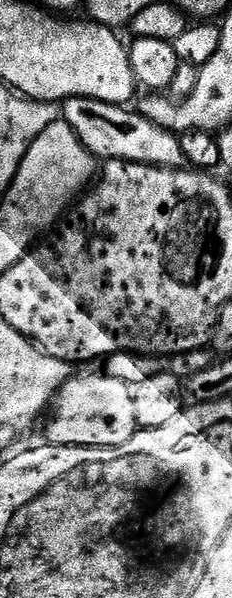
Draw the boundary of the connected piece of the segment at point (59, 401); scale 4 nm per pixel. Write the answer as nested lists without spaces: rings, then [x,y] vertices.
[[[101,373],[101,375],[73,374],[72,378],[64,382],[56,392],[54,406],[50,411],[52,420],[48,423],[47,442],[53,447],[113,447],[114,445],[126,445],[126,441],[130,441],[130,437],[134,437],[138,430],[134,421],[134,397],[132,392],[133,388],[129,383],[107,373]]]

